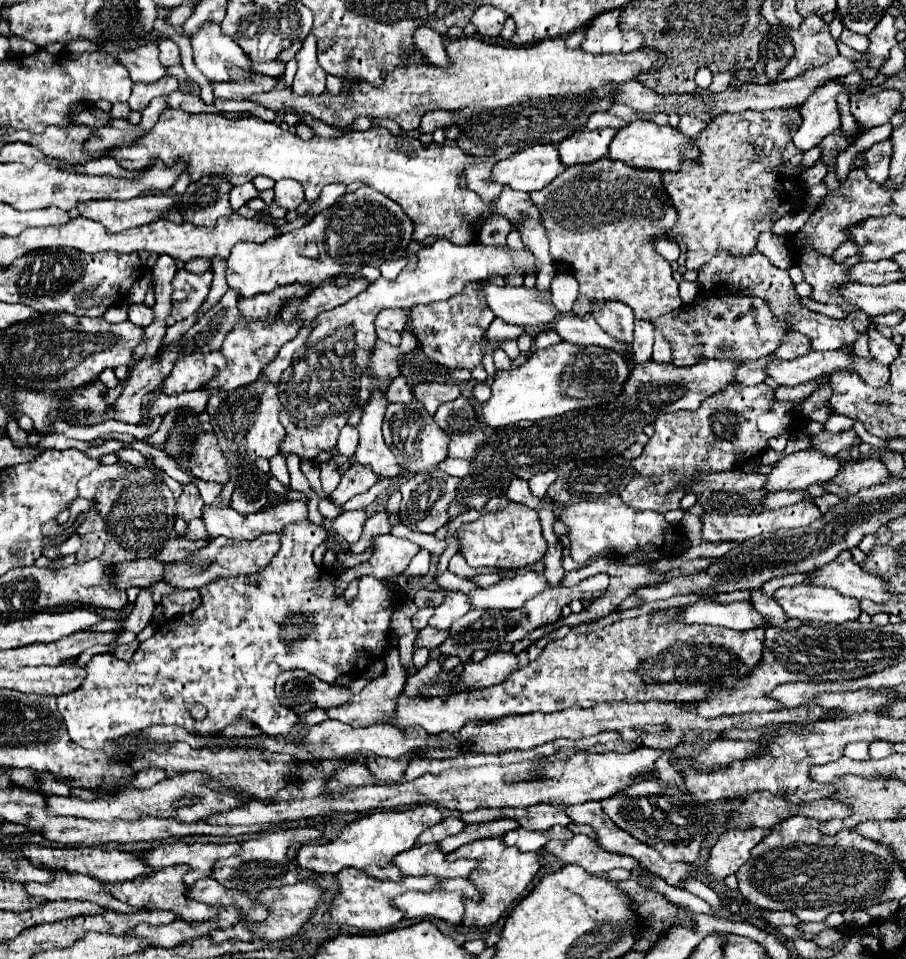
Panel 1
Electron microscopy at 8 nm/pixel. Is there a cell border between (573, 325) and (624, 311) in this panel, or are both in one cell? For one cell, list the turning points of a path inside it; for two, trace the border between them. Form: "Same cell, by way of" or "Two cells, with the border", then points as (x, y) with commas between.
Two cells, with the border (592, 313), (595, 315), (599, 326), (605, 332), (610, 333), (611, 336), (621, 341), (621, 344), (628, 347)

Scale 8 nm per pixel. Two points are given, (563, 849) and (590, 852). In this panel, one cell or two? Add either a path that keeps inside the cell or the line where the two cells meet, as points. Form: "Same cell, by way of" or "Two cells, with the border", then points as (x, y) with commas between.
Same cell, by way of (578, 848)

